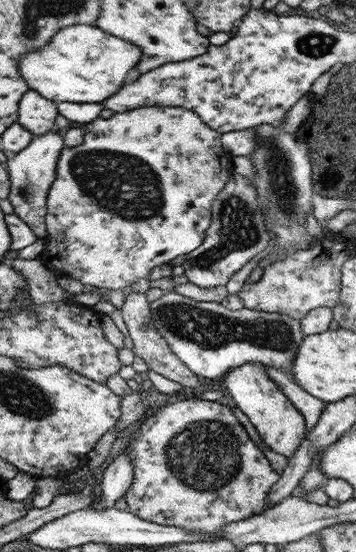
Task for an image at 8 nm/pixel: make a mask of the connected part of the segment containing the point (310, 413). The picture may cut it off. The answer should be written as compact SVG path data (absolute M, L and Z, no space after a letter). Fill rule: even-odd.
M265 365L266 372L274 379L274 382L285 391L285 395L301 412L306 419L307 428L310 430L320 418L325 408L325 401L317 399L314 395L307 393L297 382L293 381L283 370L277 369L272 365Z

